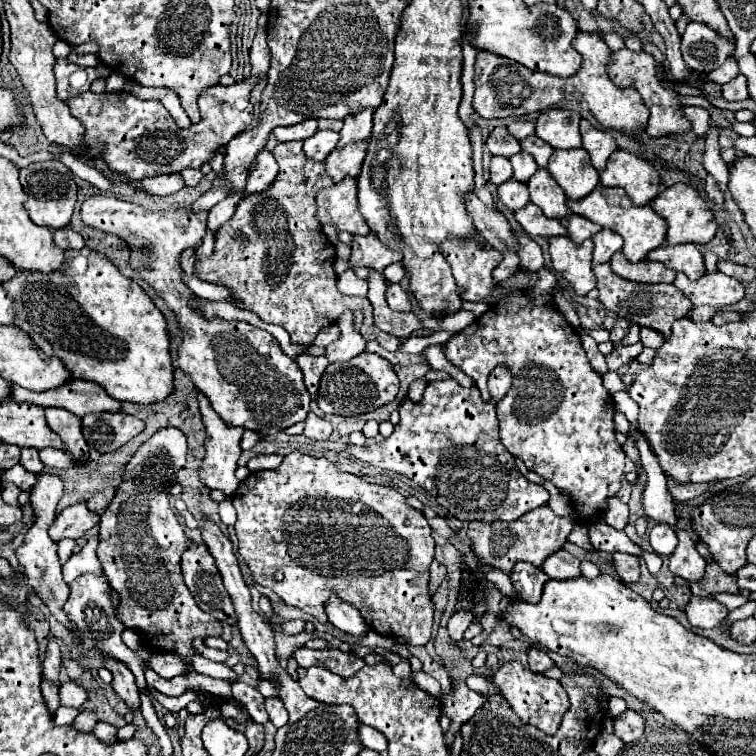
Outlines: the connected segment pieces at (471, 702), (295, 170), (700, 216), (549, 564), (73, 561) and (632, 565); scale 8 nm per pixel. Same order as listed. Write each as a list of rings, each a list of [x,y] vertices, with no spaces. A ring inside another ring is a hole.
[[[458,681],[458,683],[452,683],[452,689],[450,693],[442,695],[442,705],[444,705],[444,713],[446,717],[450,719],[450,729],[446,731],[446,743],[448,743],[448,749],[452,747],[454,743],[454,737],[456,733],[460,731],[462,723],[466,723],[482,705],[484,705],[486,697],[480,695],[480,693],[474,693],[466,687],[464,681]]]
[[[302,141],[278,143],[274,147],[274,159],[280,165],[280,173],[274,185],[260,193],[260,195],[246,195],[240,205],[236,207],[234,217],[224,223],[216,231],[216,245],[212,257],[206,261],[196,261],[194,271],[202,281],[224,285],[230,289],[230,301],[246,311],[256,313],[264,323],[274,323],[284,327],[290,333],[292,343],[310,343],[318,331],[326,325],[338,321],[338,317],[350,309],[360,309],[364,313],[362,323],[362,337],[370,341],[378,341],[388,351],[398,351],[400,339],[388,333],[382,333],[372,321],[372,305],[368,299],[360,297],[346,297],[336,287],[336,273],[334,273],[334,245],[322,233],[320,221],[316,219],[316,193],[324,187],[332,185],[332,179],[324,171],[324,163],[316,163],[308,159],[302,151]]]
[[[676,183],[668,189],[664,189],[652,203],[650,207],[668,223],[668,235],[666,241],[668,245],[678,245],[678,243],[696,243],[696,245],[706,245],[718,231],[718,221],[714,219],[710,207],[706,201],[698,195],[698,191],[692,185],[686,183]]]
[[[560,549],[556,551],[554,555],[550,555],[544,565],[542,565],[542,571],[550,577],[550,579],[576,579],[580,577],[580,561],[570,555],[568,551]]]
[[[92,537],[80,549],[80,553],[74,553],[66,561],[66,565],[62,569],[64,569],[64,581],[68,585],[82,573],[102,573],[102,565],[100,565],[100,561],[96,557],[96,545],[98,545],[98,537]]]
[[[614,553],[614,567],[624,583],[634,583],[640,577],[640,559],[628,553]]]

